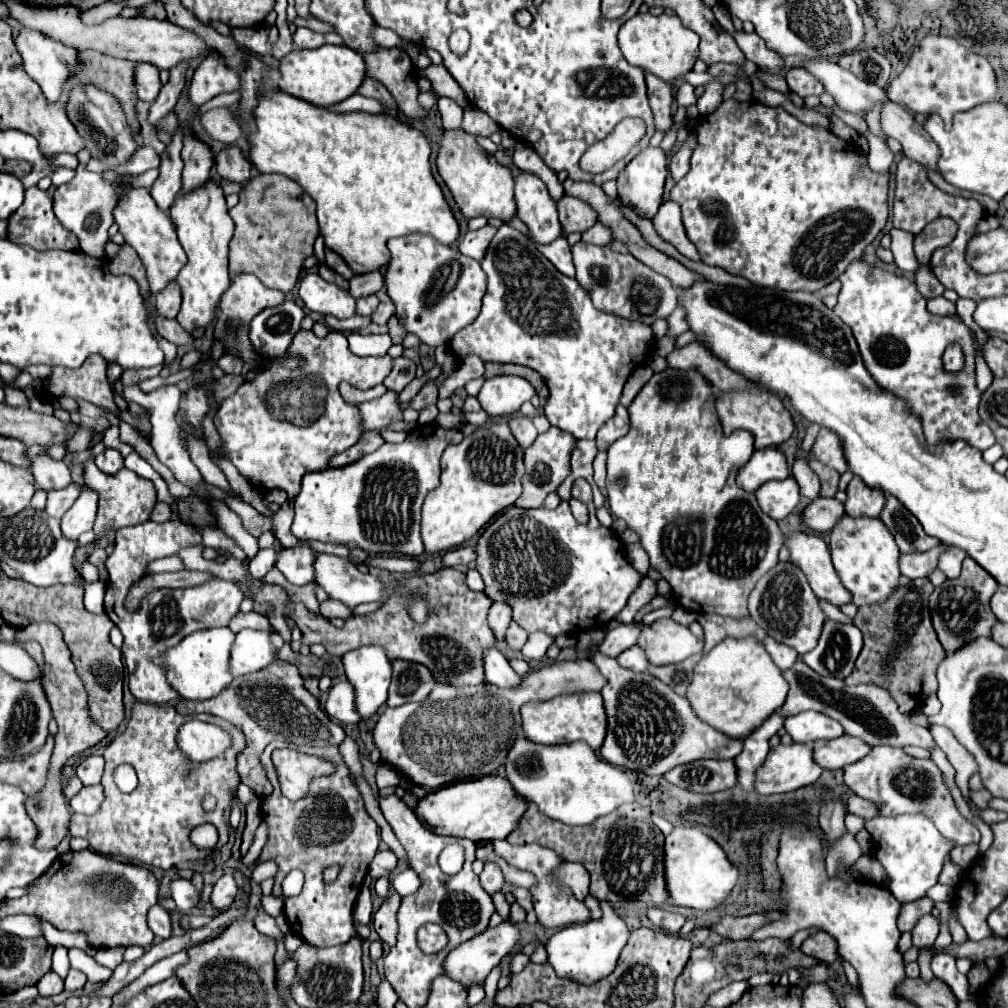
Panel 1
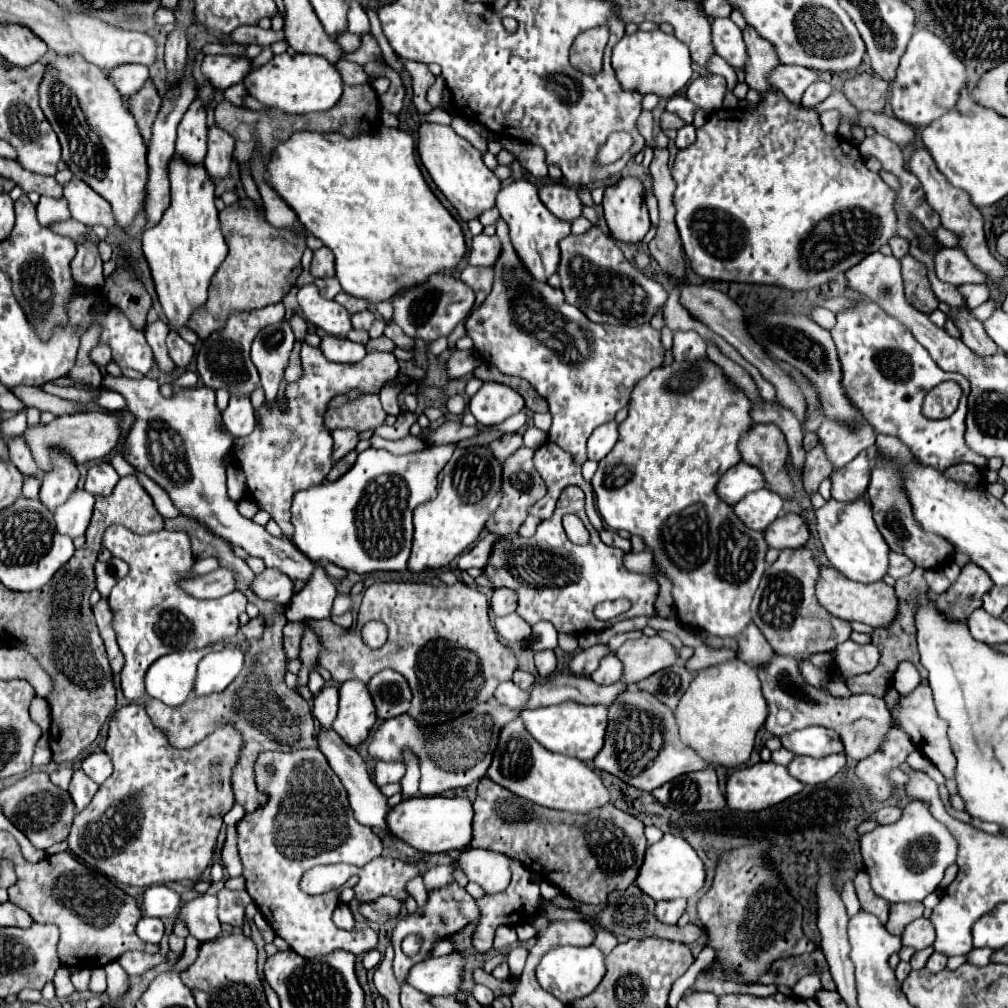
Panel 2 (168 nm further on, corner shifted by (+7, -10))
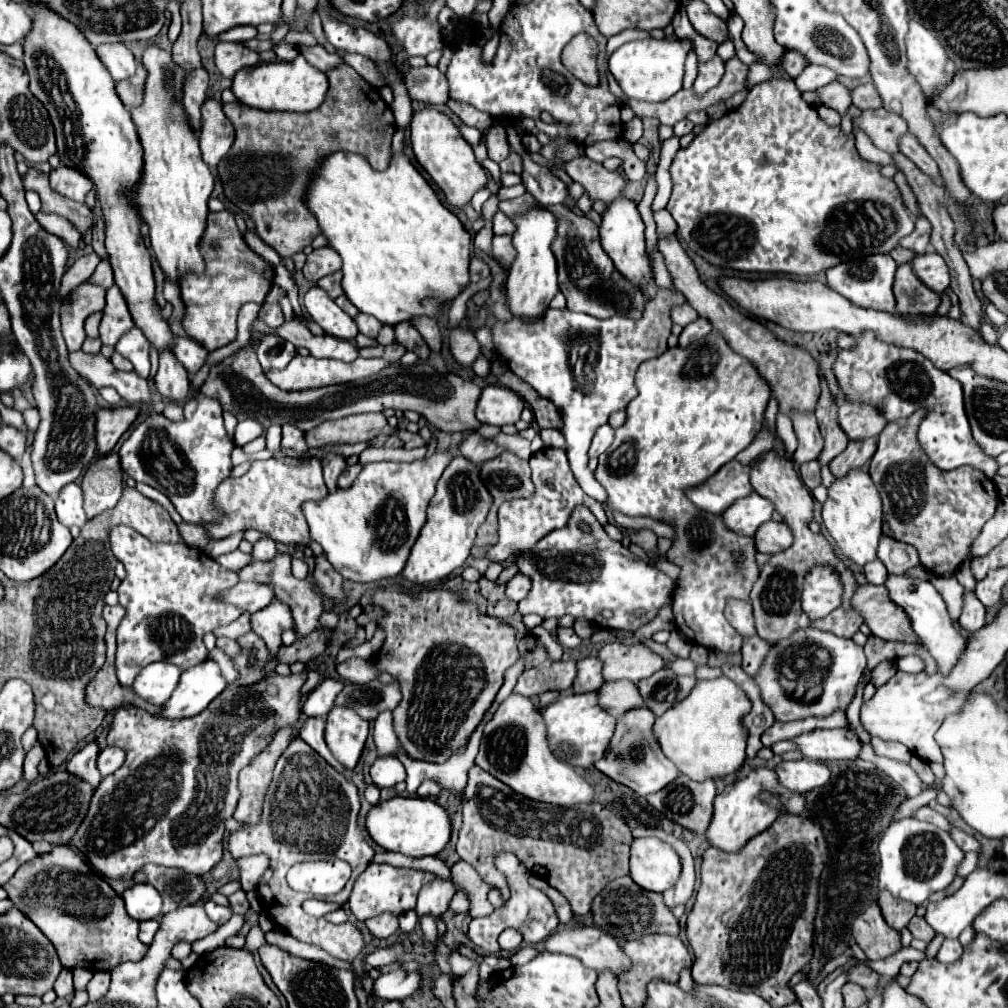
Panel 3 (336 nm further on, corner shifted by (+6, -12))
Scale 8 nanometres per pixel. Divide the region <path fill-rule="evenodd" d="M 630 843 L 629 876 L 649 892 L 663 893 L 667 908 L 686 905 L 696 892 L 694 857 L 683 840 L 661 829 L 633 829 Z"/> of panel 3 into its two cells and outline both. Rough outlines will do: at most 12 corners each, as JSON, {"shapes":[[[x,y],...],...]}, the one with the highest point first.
{"shapes":[[[633,829],[657,837],[681,859],[676,884],[663,893],[667,908],[686,905],[696,892],[694,857],[683,840],[661,829]],[[633,837],[629,876],[664,893],[681,859],[657,837]]]}

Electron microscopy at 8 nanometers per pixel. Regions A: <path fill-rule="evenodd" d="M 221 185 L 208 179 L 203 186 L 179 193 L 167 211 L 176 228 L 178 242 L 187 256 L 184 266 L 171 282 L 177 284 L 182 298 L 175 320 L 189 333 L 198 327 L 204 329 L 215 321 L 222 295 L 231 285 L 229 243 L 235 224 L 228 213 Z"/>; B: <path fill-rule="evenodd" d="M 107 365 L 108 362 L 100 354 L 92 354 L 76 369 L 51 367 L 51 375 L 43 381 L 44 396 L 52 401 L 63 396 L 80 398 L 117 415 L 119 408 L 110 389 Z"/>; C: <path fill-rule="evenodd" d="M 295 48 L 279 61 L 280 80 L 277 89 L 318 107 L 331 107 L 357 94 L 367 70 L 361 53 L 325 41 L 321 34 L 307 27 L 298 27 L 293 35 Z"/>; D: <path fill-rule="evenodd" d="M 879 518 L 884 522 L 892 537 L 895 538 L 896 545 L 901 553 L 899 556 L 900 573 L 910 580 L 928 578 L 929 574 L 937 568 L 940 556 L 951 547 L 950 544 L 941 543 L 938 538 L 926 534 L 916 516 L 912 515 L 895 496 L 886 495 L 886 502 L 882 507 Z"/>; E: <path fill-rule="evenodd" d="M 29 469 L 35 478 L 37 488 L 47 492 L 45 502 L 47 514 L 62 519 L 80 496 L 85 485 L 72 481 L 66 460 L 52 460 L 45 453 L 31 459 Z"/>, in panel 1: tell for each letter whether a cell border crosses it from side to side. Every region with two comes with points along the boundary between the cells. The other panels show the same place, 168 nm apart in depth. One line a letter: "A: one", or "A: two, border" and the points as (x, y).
A: one
B: one
C: two, border (327, 43), (312, 48), (295, 47)
D: two, border (940, 543), (924, 551), (901, 553)
E: two, border (72, 482), (63, 487), (52, 489), (47, 493)

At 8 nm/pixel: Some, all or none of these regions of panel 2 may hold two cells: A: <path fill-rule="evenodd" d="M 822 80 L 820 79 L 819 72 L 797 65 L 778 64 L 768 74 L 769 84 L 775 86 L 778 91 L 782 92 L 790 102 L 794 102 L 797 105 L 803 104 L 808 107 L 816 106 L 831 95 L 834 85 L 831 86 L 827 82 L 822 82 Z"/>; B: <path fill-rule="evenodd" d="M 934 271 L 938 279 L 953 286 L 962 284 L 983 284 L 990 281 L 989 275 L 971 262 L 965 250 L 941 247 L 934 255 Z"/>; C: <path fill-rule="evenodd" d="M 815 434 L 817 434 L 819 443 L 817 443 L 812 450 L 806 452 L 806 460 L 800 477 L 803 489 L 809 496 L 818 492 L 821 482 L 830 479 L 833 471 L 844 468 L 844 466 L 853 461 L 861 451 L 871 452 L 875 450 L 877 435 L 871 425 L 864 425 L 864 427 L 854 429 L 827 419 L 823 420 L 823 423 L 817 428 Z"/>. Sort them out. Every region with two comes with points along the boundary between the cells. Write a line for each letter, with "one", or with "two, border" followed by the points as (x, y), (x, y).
A: two, border (820, 79), (811, 83), (805, 89), (801, 98), (802, 103)
B: one
C: two, border (820, 442), (824, 456), (834, 470)

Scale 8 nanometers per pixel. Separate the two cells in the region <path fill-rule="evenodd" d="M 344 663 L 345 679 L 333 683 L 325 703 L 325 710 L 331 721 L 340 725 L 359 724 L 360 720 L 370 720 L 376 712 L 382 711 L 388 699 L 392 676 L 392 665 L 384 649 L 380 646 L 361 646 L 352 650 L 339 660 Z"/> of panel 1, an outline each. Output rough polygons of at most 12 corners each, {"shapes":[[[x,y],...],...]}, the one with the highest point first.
{"shapes":[[[380,646],[339,660],[361,720],[382,711],[392,665]],[[346,679],[333,683],[325,710],[340,725],[360,723],[354,690]]]}

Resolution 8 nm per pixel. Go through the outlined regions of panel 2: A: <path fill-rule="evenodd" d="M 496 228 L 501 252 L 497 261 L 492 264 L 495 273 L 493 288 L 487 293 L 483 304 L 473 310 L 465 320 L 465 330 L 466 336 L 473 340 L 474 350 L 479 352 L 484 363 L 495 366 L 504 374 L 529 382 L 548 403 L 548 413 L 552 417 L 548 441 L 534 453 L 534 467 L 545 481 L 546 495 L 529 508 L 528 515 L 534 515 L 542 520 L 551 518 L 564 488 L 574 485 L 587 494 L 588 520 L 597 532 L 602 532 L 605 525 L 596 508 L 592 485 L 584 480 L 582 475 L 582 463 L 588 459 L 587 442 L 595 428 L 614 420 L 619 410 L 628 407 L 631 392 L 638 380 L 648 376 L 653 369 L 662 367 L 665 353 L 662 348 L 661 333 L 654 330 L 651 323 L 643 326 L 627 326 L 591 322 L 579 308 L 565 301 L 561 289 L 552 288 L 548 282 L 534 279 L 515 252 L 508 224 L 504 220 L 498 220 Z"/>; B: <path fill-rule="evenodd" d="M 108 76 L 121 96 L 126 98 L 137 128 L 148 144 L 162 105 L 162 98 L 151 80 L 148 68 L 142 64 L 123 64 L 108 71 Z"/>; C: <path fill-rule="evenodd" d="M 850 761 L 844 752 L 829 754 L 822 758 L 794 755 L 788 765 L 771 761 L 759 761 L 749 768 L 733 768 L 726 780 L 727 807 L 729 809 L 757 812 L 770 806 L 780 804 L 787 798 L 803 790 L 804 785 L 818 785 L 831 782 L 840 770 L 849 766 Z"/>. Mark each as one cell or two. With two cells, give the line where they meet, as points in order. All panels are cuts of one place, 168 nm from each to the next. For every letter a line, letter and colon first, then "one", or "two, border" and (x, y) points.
A: two, border (548, 441), (567, 451), (581, 465)
B: two, border (150, 79), (136, 93), (126, 99)
C: two, border (787, 765), (786, 770), (788, 773), (803, 785)

